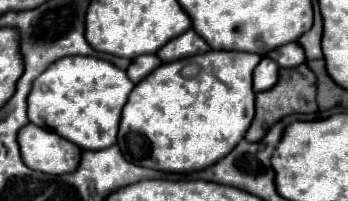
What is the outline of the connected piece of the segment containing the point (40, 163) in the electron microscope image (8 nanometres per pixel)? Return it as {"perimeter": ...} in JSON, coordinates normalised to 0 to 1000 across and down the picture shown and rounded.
{"perimeter":[[[78,612],[49,672],[66,811],[141,871],[210,861],[233,801],[233,741],[147,642]]]}

